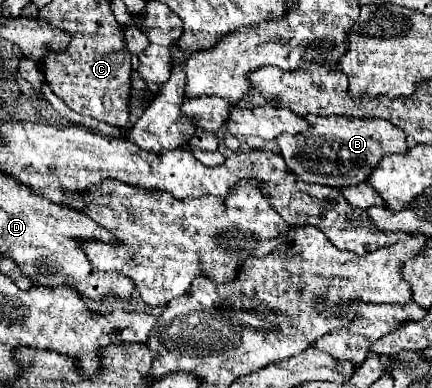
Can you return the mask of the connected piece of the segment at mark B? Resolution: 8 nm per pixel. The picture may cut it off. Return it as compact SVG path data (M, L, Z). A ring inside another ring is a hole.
M305 116L309 130L305 134L281 134L277 138L279 152L287 170L303 182L317 182L325 186L351 186L367 180L371 166L383 154L401 154L407 150L405 134L387 120L359 120L339 116Z

